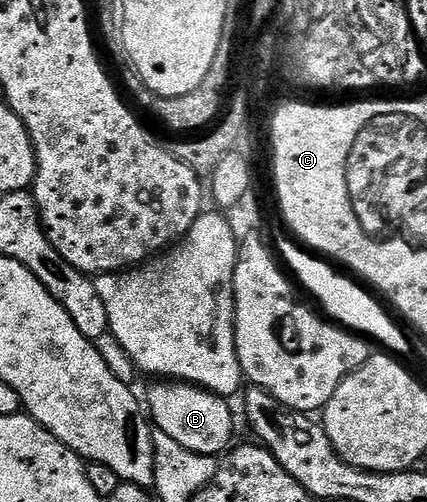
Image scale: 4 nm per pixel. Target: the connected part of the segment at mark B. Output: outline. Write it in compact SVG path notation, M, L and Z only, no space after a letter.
M158 381L146 399L146 409L157 429L169 434L178 445L199 455L223 454L233 442L234 415L229 400L212 391L179 381Z

